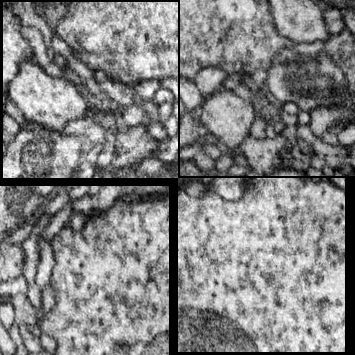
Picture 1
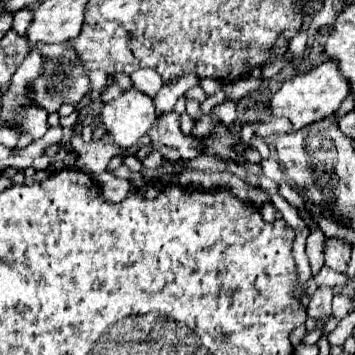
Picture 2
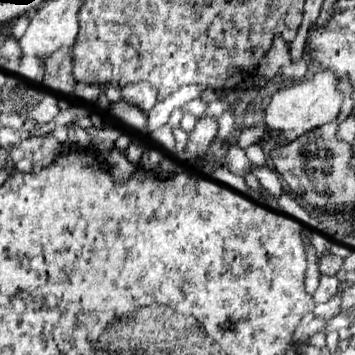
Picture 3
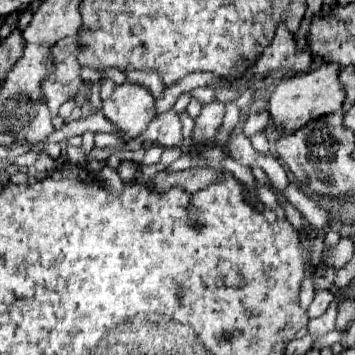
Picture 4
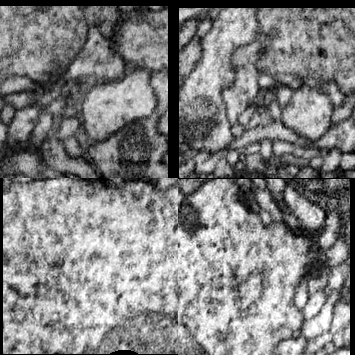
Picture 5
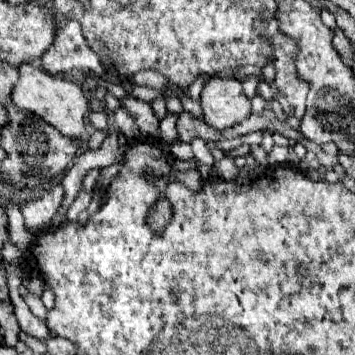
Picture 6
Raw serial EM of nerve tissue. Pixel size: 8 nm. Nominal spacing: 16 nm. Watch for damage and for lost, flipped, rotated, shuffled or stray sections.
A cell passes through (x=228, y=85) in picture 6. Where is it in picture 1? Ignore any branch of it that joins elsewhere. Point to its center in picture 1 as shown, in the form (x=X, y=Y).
(x=228, y=116)

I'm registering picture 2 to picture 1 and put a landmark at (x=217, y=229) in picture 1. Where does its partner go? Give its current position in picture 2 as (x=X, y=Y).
(x=126, y=233)

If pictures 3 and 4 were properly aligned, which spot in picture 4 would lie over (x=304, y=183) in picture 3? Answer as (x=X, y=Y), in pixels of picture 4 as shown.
(x=308, y=173)

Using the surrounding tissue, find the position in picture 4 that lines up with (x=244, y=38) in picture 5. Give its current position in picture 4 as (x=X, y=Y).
(x=66, y=30)

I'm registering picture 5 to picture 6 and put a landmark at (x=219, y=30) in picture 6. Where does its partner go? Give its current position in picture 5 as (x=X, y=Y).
(x=313, y=38)

